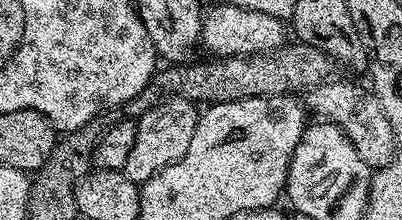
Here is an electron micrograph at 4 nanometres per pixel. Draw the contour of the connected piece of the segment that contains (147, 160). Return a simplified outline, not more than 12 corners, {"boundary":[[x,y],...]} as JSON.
{"boundary":[[182,97],[136,118],[123,170],[144,183],[181,161],[199,109]]}

